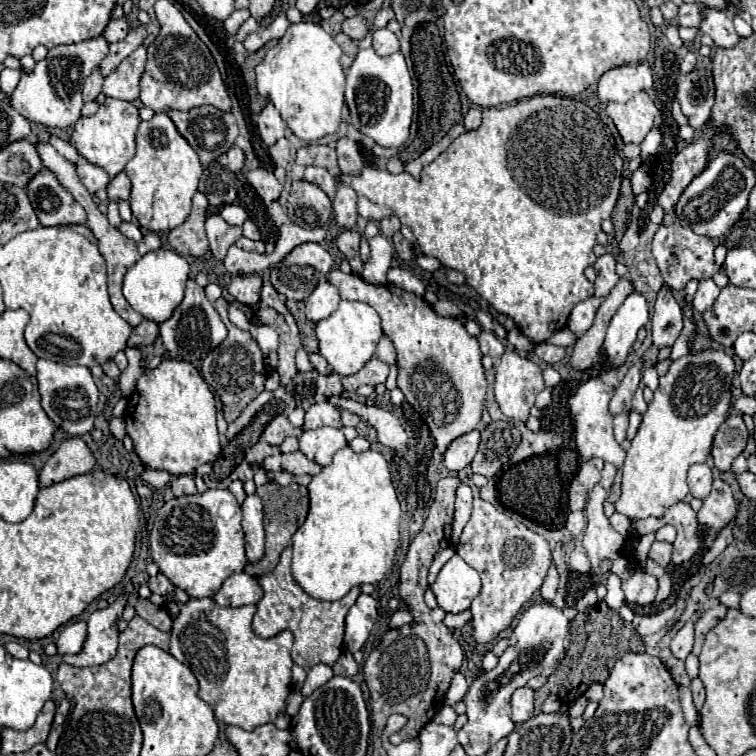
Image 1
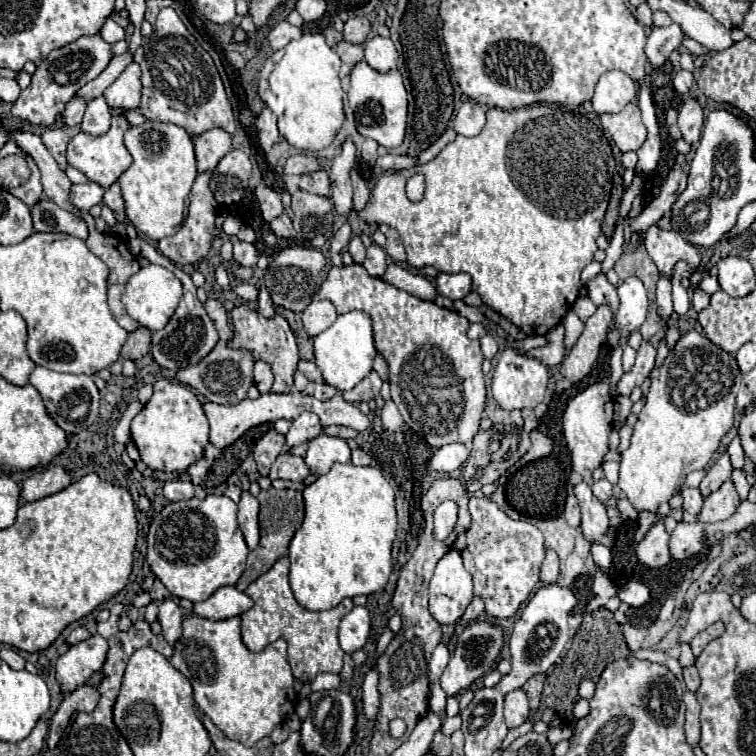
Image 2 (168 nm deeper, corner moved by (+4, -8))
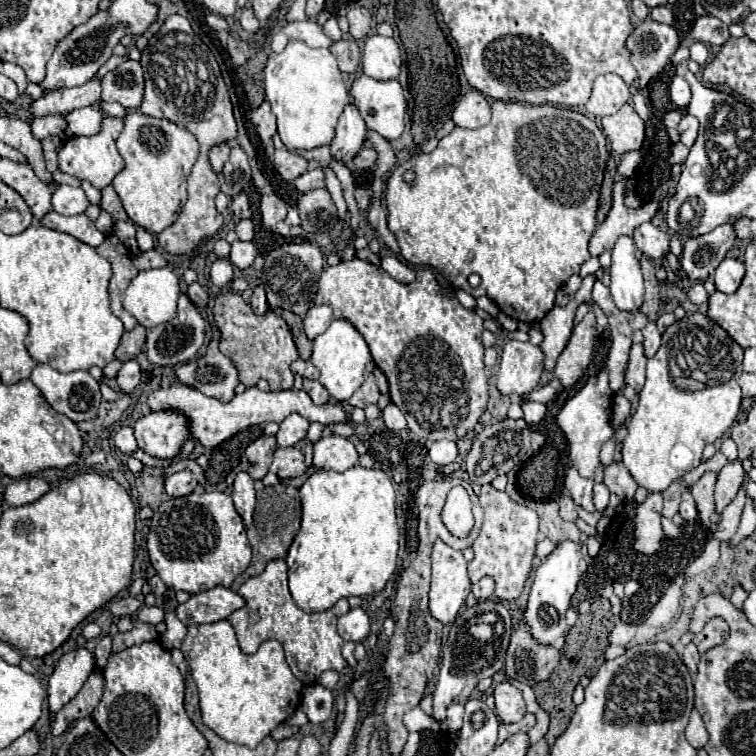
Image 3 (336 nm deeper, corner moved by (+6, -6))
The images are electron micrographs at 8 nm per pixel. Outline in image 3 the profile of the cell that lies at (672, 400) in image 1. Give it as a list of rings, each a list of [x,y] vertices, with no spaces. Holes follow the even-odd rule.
[[[694,312],[694,314],[682,318],[680,322],[674,322],[672,326],[666,328],[666,332],[662,334],[662,346],[660,346],[660,350],[656,352],[654,358],[648,360],[648,366],[646,366],[646,384],[644,384],[644,388],[640,390],[638,410],[636,410],[636,414],[634,414],[634,416],[630,418],[630,422],[628,422],[628,434],[626,434],[626,438],[624,438],[624,448],[622,448],[622,458],[624,458],[622,462],[624,462],[624,466],[628,468],[630,476],[636,480],[638,486],[646,488],[648,492],[664,492],[678,476],[686,474],[688,470],[692,470],[692,468],[696,468],[696,466],[700,464],[702,452],[704,452],[704,446],[706,446],[706,444],[716,442],[718,438],[724,436],[724,432],[730,430],[730,426],[732,426],[732,422],[736,420],[738,410],[740,410],[740,386],[738,386],[738,376],[742,374],[742,354],[744,354],[744,350],[742,350],[716,322],[712,322],[706,314]]]

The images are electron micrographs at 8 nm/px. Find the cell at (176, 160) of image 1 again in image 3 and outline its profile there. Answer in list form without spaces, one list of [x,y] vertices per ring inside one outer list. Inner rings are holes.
[[[130,110],[124,118],[124,130],[116,140],[116,148],[126,166],[116,174],[112,186],[116,188],[128,218],[150,234],[160,234],[174,224],[178,210],[186,200],[186,180],[198,158],[198,142],[194,134],[166,118],[158,120],[144,116],[138,110]]]

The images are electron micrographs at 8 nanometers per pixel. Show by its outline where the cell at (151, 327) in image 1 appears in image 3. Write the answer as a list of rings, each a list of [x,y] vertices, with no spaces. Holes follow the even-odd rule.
[[[136,326],[132,328],[130,332],[124,332],[122,340],[120,340],[120,346],[116,348],[116,358],[120,362],[128,362],[128,360],[134,360],[142,348],[144,348],[144,342],[146,342],[146,328],[144,326]]]

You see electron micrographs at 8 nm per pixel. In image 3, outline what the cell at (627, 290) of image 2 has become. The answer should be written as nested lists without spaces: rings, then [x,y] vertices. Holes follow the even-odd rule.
[[[620,236],[612,248],[610,292],[616,306],[626,312],[640,310],[644,300],[644,280],[634,250],[634,240],[630,236]]]

